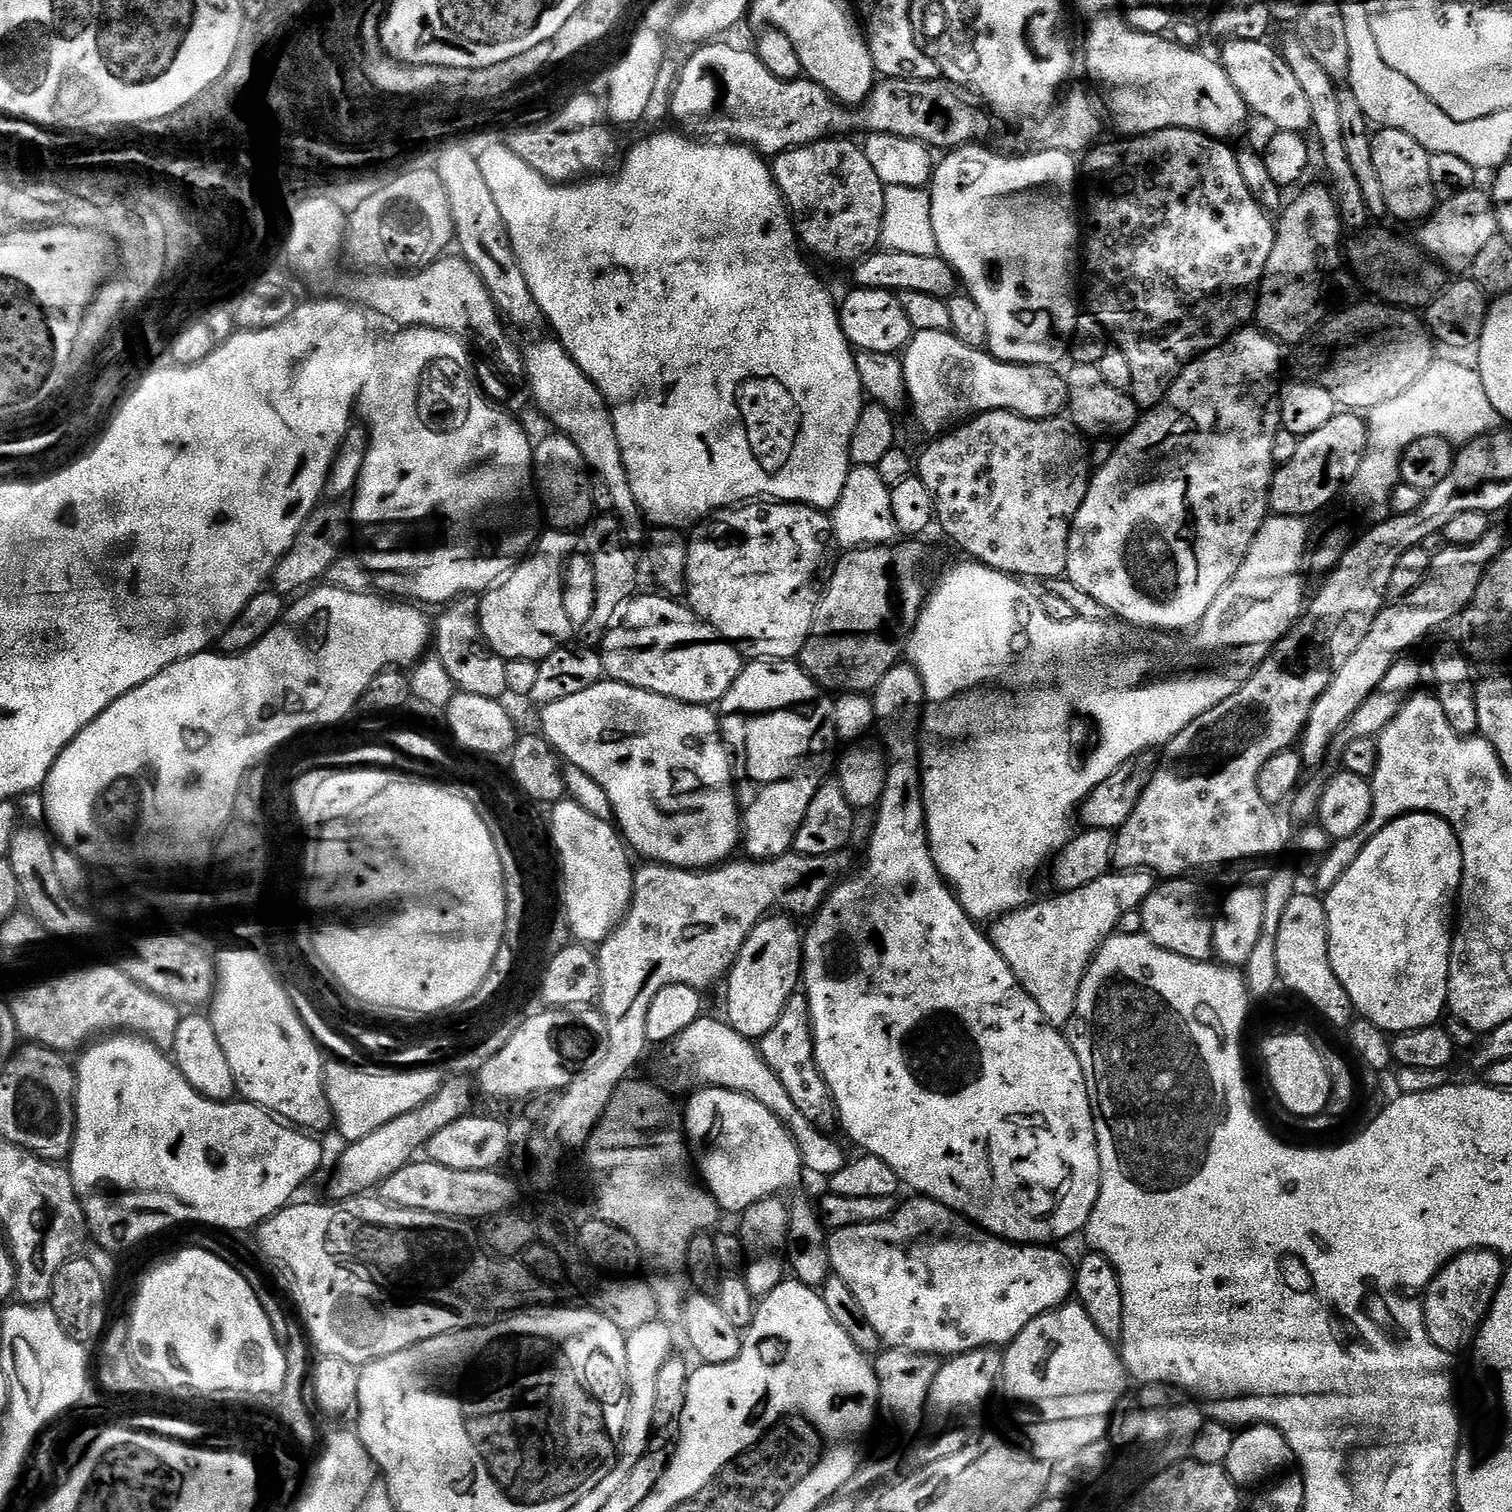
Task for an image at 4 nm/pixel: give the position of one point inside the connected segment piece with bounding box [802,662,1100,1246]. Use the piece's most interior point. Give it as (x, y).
(938, 1063)

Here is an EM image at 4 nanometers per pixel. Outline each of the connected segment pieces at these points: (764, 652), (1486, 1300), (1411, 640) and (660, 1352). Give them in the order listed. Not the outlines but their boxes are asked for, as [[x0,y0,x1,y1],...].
[[686,502,833,660],[1422,1250,1505,1354],[1298,527,1506,766],[618,1318,674,1473]]

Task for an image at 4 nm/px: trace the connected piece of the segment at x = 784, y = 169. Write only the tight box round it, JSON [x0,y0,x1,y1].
[771,138,884,265]

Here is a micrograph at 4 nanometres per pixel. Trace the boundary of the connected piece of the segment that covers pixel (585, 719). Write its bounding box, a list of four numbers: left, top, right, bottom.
[539,678,742,870]

